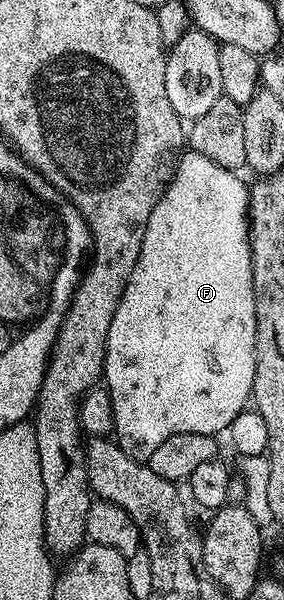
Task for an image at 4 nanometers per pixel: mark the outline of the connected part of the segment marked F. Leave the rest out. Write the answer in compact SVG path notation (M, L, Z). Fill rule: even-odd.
M185 152L181 155L181 160L177 164L176 170L173 172L173 178L169 182L169 187L165 189L165 195L157 201L155 208L151 212L151 216L147 220L147 228L143 236L143 244L139 252L139 260L135 264L135 268L131 272L131 276L127 280L127 288L123 288L123 296L119 300L119 308L115 308L115 316L111 319L111 332L107 332L107 344L105 345L105 373L103 375L104 385L109 391L111 400L113 401L113 411L115 412L115 441L123 452L127 452L127 456L138 460L148 460L153 454L153 448L158 446L162 438L170 438L176 434L212 434L214 436L228 431L229 426L240 416L241 412L250 405L251 395L253 392L253 381L255 380L255 360L257 359L257 325L255 324L255 292L253 291L253 273L251 272L251 248L249 247L249 192L250 187L244 186L237 179L238 175L232 170L224 170L219 168L219 164L211 164L211 160L207 160L207 156L199 156L192 152Z

